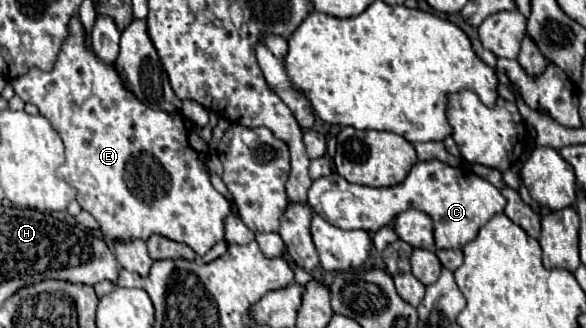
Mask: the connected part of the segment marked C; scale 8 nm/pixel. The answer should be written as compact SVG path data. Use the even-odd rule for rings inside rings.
M420 160L416 162L406 180L402 184L390 186L390 188L370 188L370 186L360 186L360 184L350 184L338 174L324 176L316 182L312 182L308 190L308 204L314 208L316 214L324 216L320 196L326 190L340 190L346 194L346 198L340 200L338 208L342 216L338 220L330 220L334 226L342 230L366 230L366 232L376 232L382 226L390 224L400 212L416 208L426 212L432 218L434 224L434 242L436 248L446 248L446 250L460 250L464 244L472 242L478 236L478 230L490 222L490 218L498 212L504 210L506 198L500 194L496 186L492 186L488 180L476 176L474 172L452 168L440 160Z

